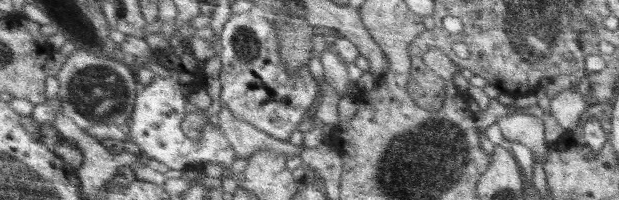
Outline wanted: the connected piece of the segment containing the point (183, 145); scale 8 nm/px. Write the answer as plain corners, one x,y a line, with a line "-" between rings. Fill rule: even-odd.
187,45
169,47
154,51
159,65
166,68
173,76
163,78
156,75
145,90
137,92
133,113
127,122
126,141
137,144
150,159
156,159
171,170
178,169
193,174
200,172
208,164
217,164
224,169
222,178
226,177
233,162
237,159
235,150
227,142
227,137
219,127
214,127
209,121
201,130
197,140
191,140
181,130
181,123
187,115
187,95
197,88
204,87
205,75
203,69
197,67
193,55
187,55

